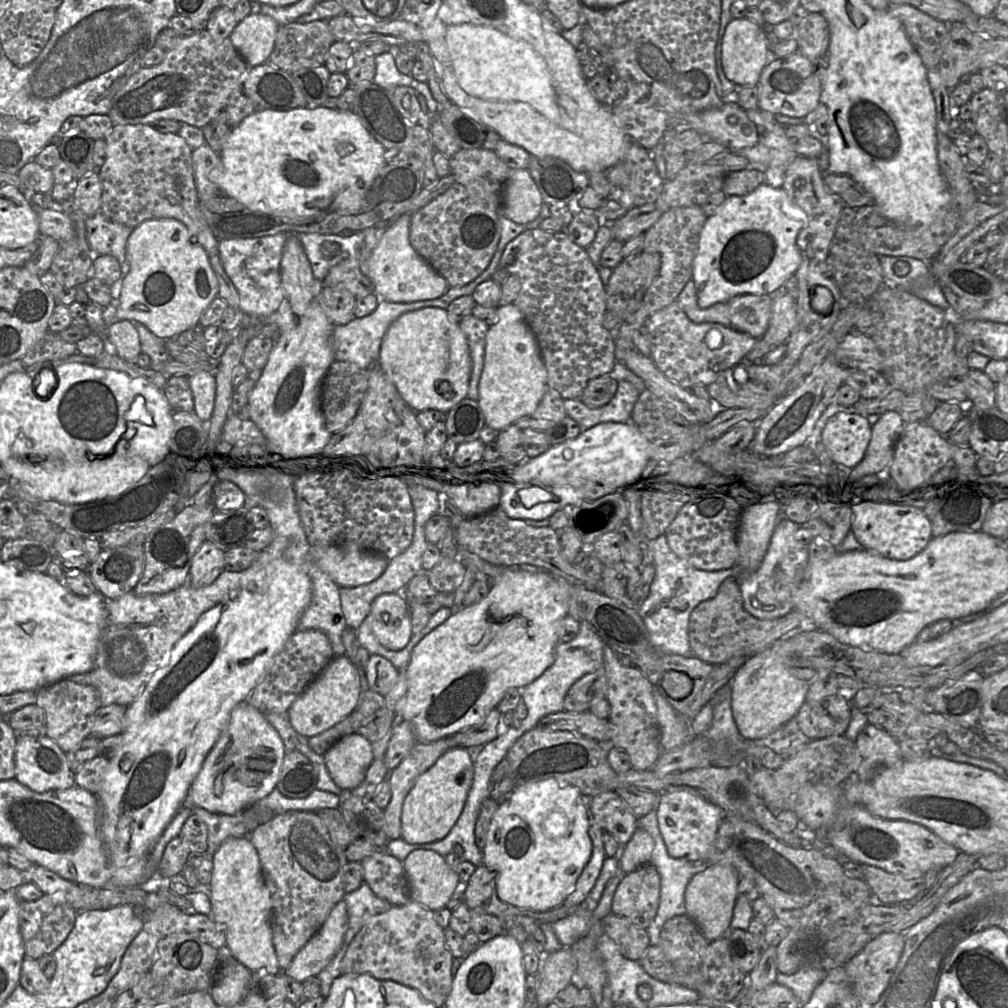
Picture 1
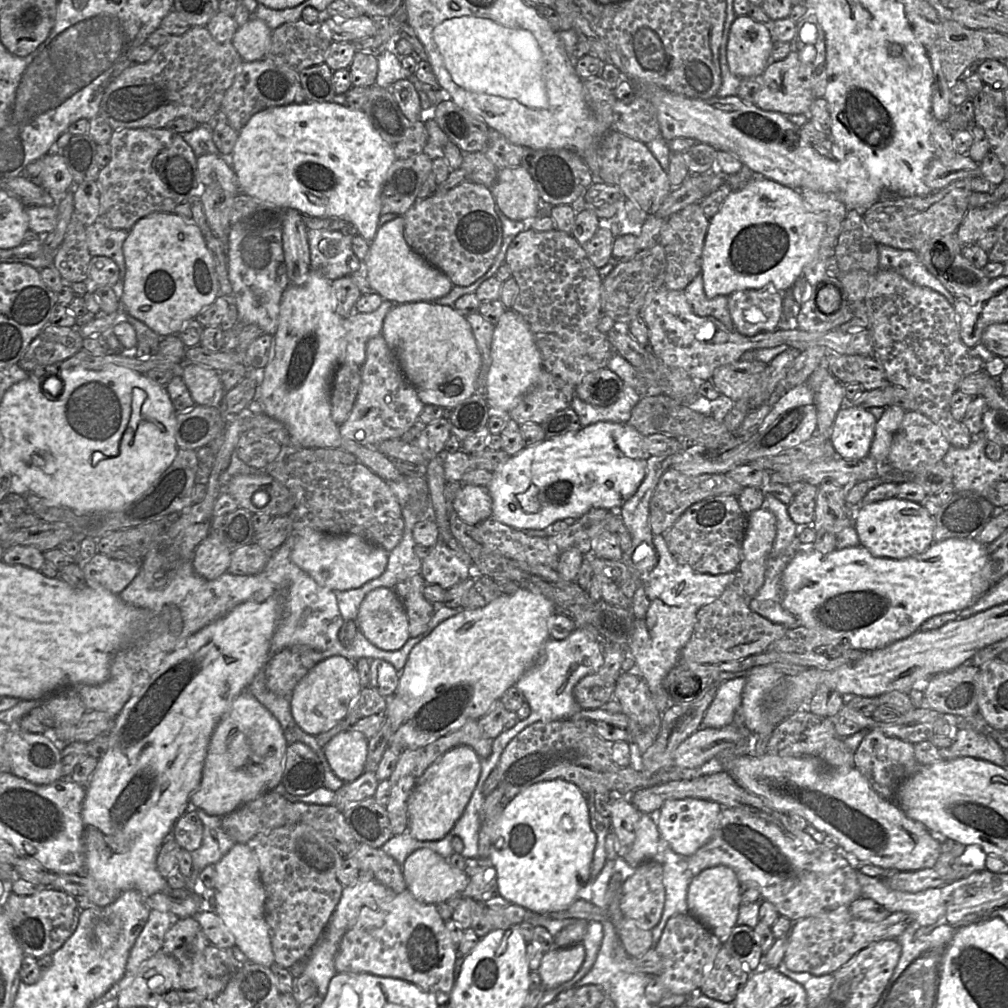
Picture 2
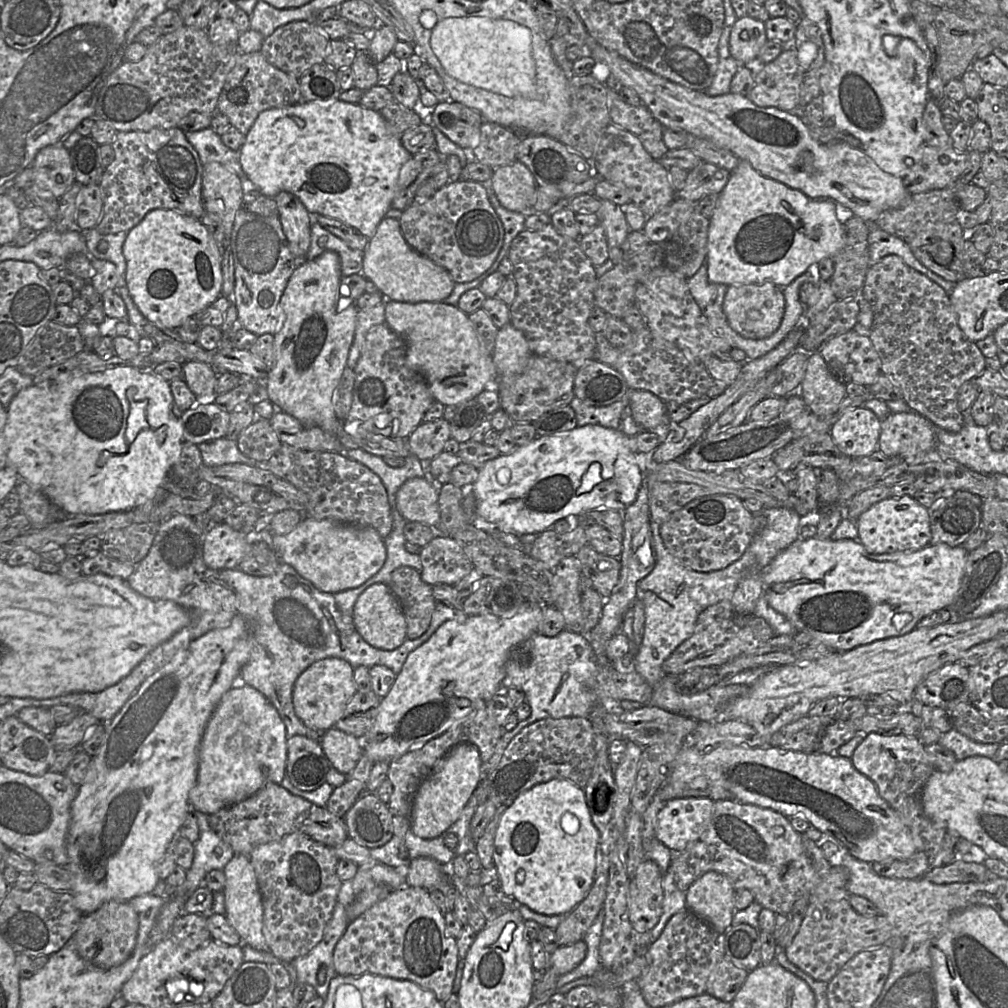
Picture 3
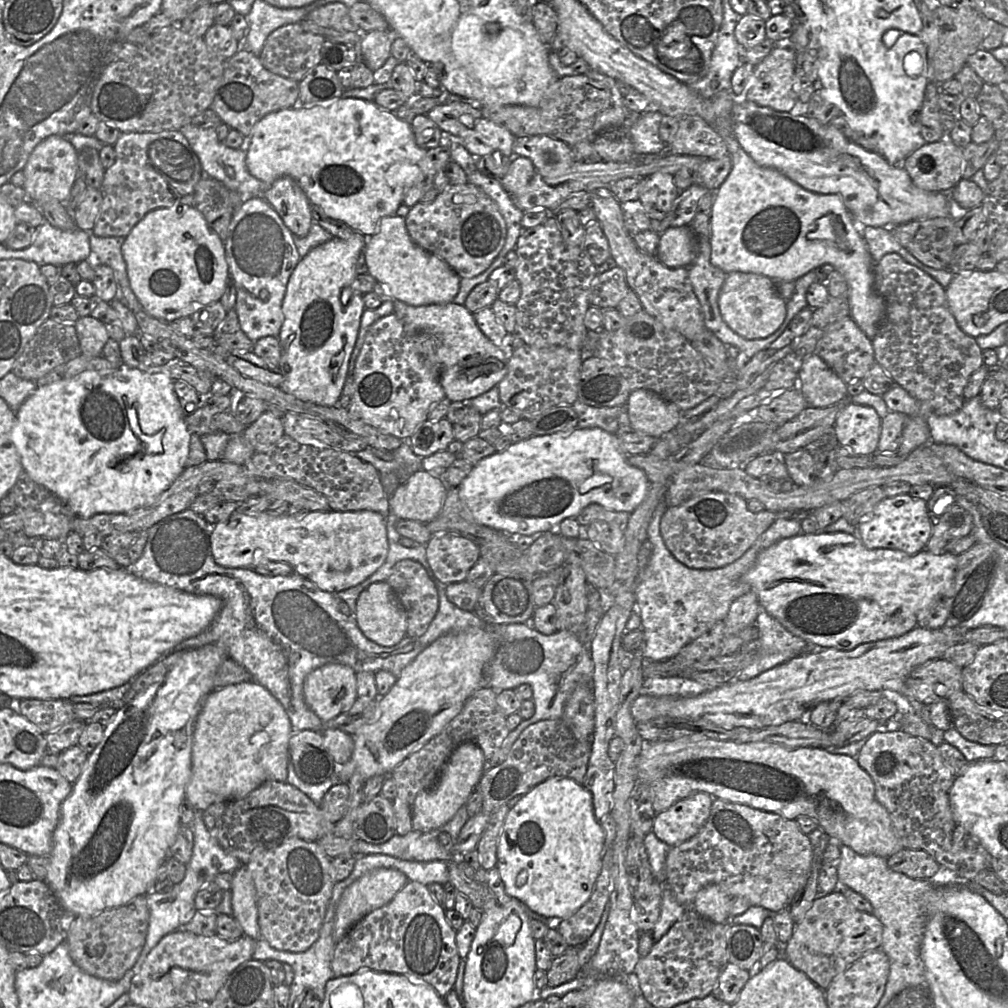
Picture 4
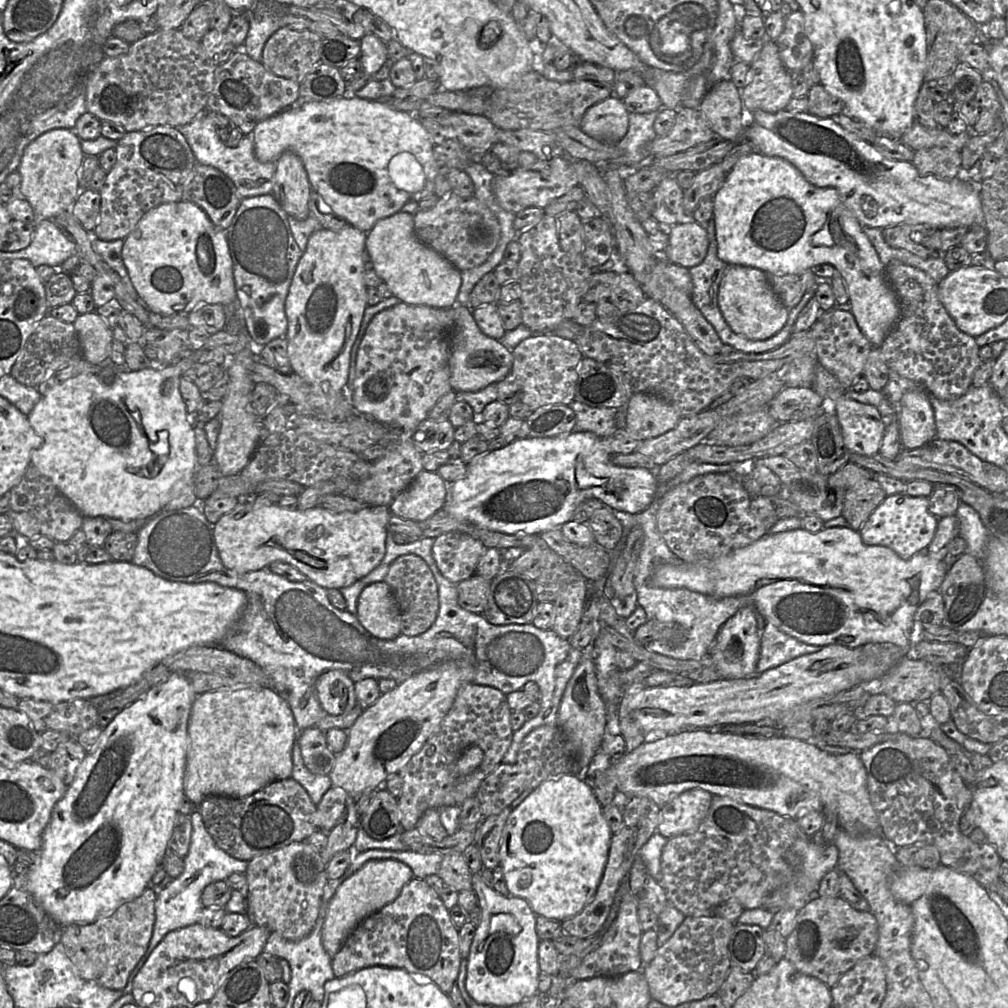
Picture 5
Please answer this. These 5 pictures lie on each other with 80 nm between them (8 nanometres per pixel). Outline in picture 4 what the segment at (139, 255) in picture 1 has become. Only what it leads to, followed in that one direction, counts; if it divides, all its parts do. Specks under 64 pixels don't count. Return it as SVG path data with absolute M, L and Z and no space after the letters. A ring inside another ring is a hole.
M182 204L149 211L132 228L121 247L130 286L143 309L165 322L191 316L198 309L219 301L230 280L224 241L208 226L195 207Z

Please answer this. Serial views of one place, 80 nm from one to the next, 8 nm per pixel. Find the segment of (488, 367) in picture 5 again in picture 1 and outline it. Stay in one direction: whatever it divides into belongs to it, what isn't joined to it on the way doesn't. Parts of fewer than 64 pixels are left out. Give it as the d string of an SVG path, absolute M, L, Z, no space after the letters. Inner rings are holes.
M424 307L402 314L383 338L379 363L406 404L416 412L436 409L446 413L467 396L472 370L470 349L446 309Z

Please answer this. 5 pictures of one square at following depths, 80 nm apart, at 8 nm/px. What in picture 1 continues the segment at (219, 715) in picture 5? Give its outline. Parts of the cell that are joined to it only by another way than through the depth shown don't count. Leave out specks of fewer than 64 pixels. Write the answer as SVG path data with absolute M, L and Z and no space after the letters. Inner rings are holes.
M247 701L239 703L188 791L190 804L214 814L241 813L276 787L285 754L283 741L266 715Z

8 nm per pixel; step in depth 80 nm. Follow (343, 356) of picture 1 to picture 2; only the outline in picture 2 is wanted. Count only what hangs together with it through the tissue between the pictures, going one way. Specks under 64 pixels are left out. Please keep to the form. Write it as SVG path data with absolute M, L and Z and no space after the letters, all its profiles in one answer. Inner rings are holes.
M383 300L373 312L357 312L345 319L347 347L344 362L360 366L364 364L367 342L381 334L385 316L394 306L395 303Z

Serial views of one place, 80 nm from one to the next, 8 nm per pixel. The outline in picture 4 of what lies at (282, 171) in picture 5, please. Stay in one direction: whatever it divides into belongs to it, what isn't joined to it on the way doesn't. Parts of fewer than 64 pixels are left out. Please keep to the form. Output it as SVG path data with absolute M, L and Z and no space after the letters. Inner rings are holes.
M282 176L266 190L265 199L276 210L293 235L304 237L312 224L310 201L290 176Z

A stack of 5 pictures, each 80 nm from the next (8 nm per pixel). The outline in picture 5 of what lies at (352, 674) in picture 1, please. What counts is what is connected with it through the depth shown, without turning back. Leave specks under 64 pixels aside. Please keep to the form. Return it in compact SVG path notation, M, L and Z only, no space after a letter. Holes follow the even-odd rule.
M330 670L321 674L315 683L317 698L329 715L341 715L357 704L355 683L342 670Z

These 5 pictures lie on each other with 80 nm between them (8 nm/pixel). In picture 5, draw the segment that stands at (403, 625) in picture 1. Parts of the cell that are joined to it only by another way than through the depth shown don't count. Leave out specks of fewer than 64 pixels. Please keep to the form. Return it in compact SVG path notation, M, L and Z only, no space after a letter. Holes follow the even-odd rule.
M384 581L369 584L362 590L357 602L356 617L378 639L392 640L402 634L399 605Z

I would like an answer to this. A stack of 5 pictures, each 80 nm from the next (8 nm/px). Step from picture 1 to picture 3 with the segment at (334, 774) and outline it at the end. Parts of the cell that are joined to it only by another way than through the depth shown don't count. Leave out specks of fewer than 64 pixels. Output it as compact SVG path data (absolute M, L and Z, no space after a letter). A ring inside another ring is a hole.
M338 728L326 730L320 744L330 764L345 775L353 771L363 755L361 739Z

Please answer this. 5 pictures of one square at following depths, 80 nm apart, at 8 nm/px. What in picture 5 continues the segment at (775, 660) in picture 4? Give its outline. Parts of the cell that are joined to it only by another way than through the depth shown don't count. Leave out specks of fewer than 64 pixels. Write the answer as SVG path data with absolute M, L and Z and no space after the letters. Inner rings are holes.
M766 621L760 636L760 652L756 674L777 667L796 657L817 652L821 648L820 646L806 644Z

